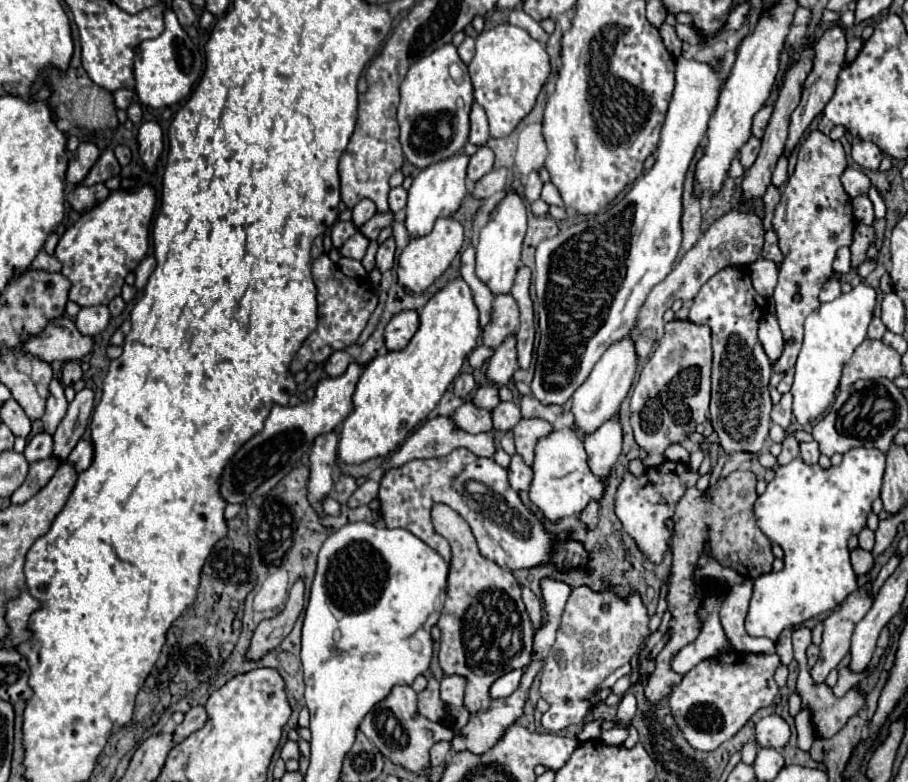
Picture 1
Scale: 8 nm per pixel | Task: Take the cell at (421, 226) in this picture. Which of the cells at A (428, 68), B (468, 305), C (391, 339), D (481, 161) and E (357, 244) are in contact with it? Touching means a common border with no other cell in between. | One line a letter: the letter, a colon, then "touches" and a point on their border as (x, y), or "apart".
A: touches (441, 160)
B: apart
C: apart
D: touches (466, 169)
E: apart

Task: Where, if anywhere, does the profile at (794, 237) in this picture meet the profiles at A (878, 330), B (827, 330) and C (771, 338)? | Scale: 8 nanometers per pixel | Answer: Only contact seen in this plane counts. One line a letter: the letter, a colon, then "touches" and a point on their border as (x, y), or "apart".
A: apart
B: touches (802, 335)
C: touches (783, 338)

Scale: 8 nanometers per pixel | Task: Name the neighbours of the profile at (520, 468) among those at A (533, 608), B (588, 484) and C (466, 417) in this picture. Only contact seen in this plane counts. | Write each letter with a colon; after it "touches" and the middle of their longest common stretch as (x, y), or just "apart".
A: apart
B: touches (531, 479)
C: apart

